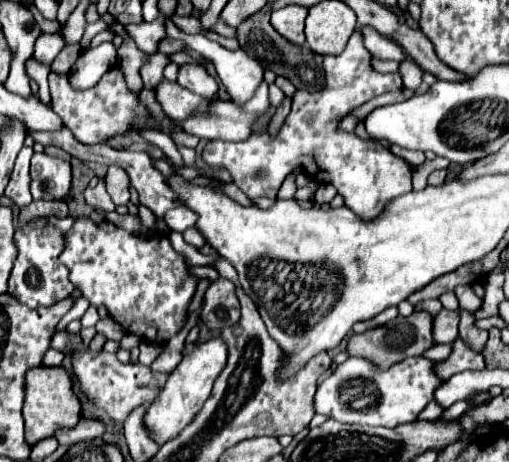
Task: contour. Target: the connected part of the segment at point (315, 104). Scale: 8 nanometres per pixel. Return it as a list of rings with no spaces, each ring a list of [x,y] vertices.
[[[356,30],[356,36],[348,40],[348,46],[338,56],[324,56],[326,70],[326,90],[318,94],[296,92],[292,98],[292,112],[288,114],[280,134],[272,140],[268,132],[252,134],[244,142],[222,142],[212,140],[204,148],[204,162],[208,166],[224,166],[232,182],[248,196],[248,198],[276,198],[284,178],[300,166],[307,176],[319,184],[336,186],[338,194],[344,196],[346,206],[360,218],[372,220],[376,218],[384,204],[392,198],[398,198],[412,190],[410,178],[412,168],[402,158],[394,156],[388,148],[384,148],[376,140],[362,140],[356,134],[348,134],[338,130],[338,122],[346,116],[340,112],[356,108],[380,94],[402,88],[402,76],[382,74],[371,66],[372,56],[366,48],[364,36]]]

